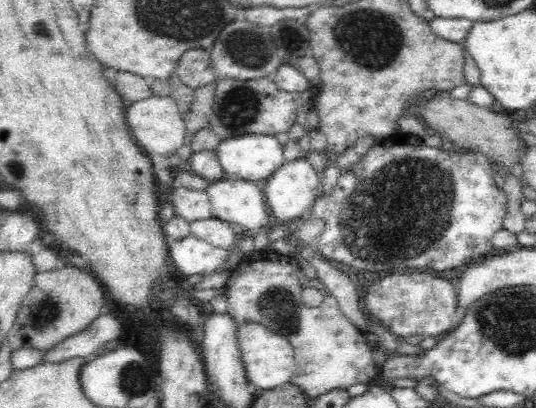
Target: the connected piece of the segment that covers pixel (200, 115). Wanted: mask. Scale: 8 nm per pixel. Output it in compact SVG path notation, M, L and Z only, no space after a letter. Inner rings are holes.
M215 81L207 86L194 90L191 108L181 113L181 119L186 124L186 132L195 134L205 124L209 124L209 118L214 103Z

